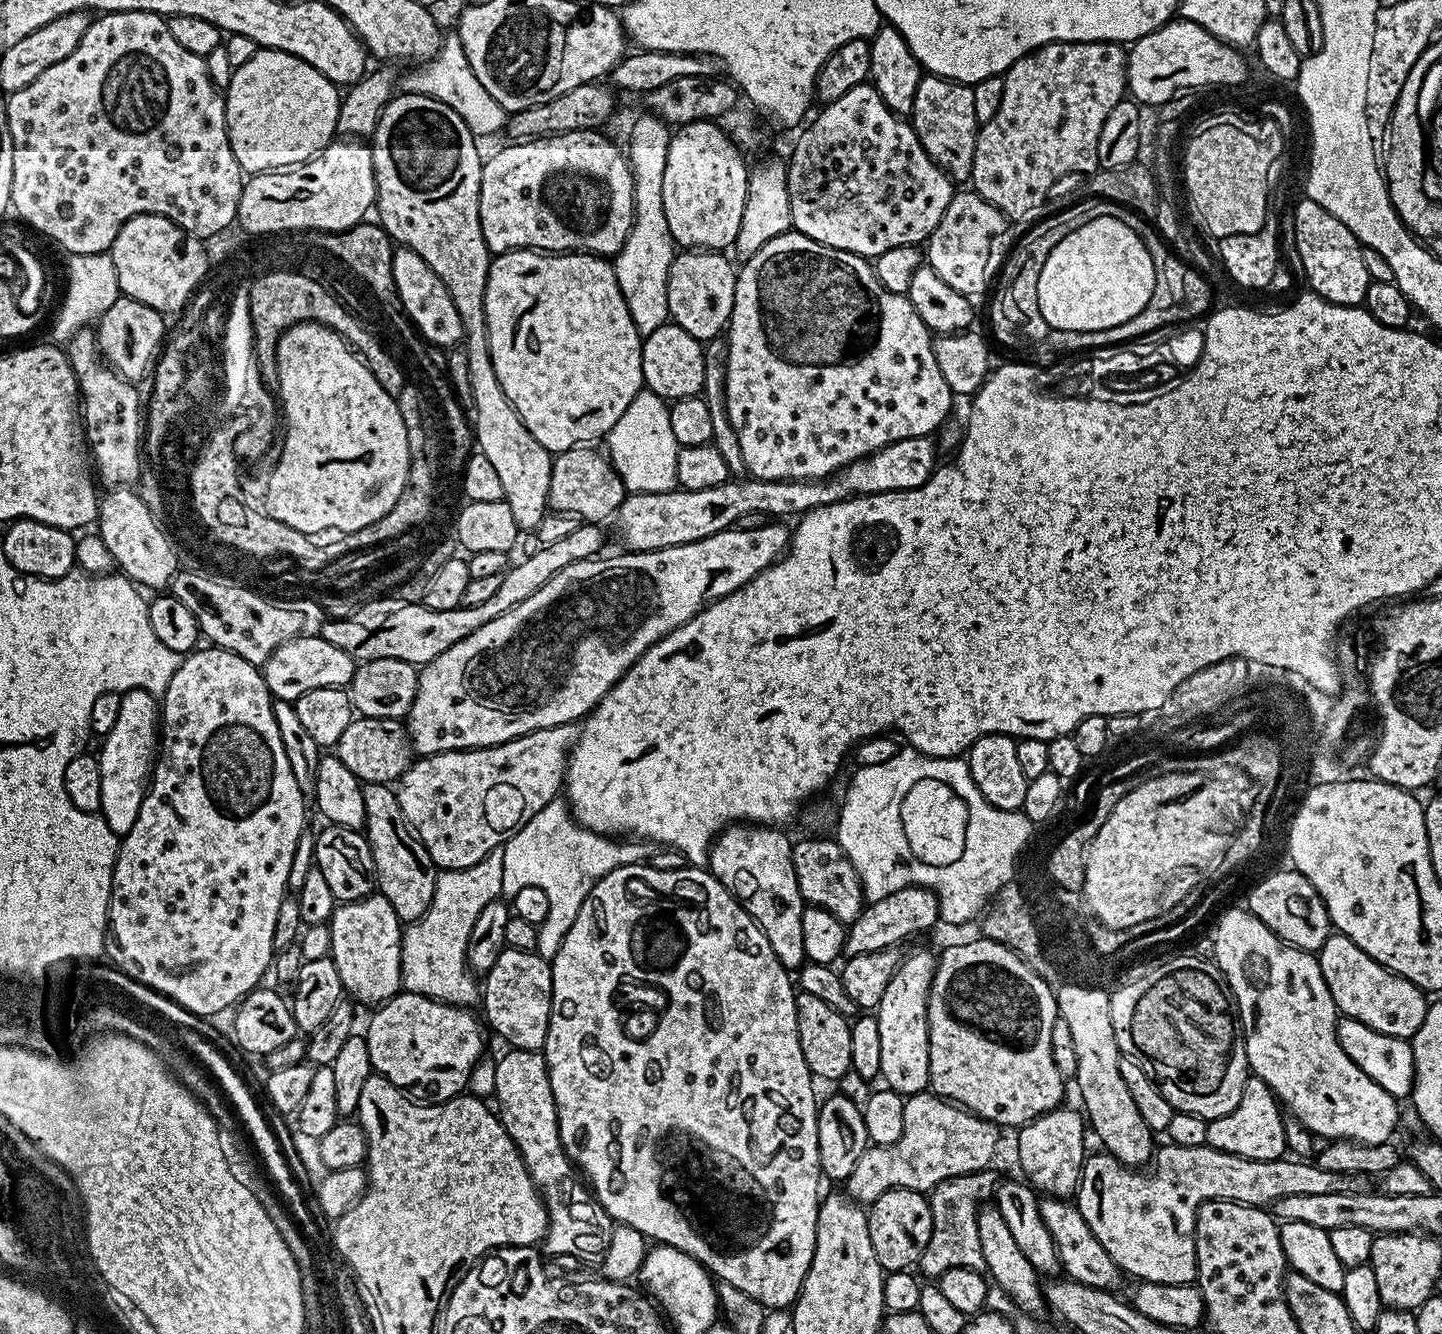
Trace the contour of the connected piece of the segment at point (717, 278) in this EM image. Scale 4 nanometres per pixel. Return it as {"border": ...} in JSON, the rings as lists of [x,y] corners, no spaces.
{"border":[[[684,250],[673,258],[669,272],[669,317],[695,340],[715,340],[728,327],[734,306],[737,269],[716,250]]]}

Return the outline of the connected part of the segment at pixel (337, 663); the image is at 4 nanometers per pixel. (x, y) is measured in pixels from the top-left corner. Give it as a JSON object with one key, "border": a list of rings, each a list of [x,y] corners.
{"border":[[[301,634],[275,648],[262,665],[262,671],[268,691],[275,699],[295,702],[302,694],[306,694],[306,690],[318,690],[322,686],[344,688],[351,685],[357,667],[357,661],[346,654],[346,650],[338,650],[338,646],[326,642],[319,634]]]}

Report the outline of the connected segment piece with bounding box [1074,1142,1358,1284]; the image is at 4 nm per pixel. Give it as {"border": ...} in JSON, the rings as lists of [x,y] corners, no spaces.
{"border":[[[1171,1142],[1157,1147],[1154,1163],[1149,1170],[1129,1168],[1121,1160],[1107,1154],[1089,1155],[1084,1161],[1084,1173],[1074,1203],[1080,1209],[1086,1226],[1106,1246],[1106,1254],[1114,1258],[1121,1273],[1136,1276],[1137,1281],[1149,1280],[1163,1284],[1190,1284],[1196,1279],[1196,1209],[1209,1202],[1236,1200],[1240,1204],[1270,1206],[1278,1198],[1290,1194],[1334,1194],[1357,1191],[1355,1175],[1322,1169],[1316,1162],[1304,1158],[1279,1160],[1251,1160],[1234,1154],[1226,1154],[1217,1148],[1178,1146]]]}

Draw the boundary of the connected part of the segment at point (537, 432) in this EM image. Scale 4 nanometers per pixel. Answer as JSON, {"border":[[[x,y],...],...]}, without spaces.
{"border":[[[516,248],[513,252],[493,255],[488,266],[484,305],[494,374],[498,374],[498,382],[506,398],[510,398],[526,430],[530,430],[530,434],[534,434],[534,438],[538,438],[540,445],[548,452],[557,454],[580,445],[587,445],[599,436],[600,439],[607,437],[614,422],[618,422],[618,418],[626,414],[626,406],[630,406],[630,402],[634,402],[634,398],[645,387],[642,374],[642,335],[636,329],[634,318],[631,317],[622,290],[619,289],[613,265],[605,257],[595,256],[589,252],[537,252],[535,248]]]}

